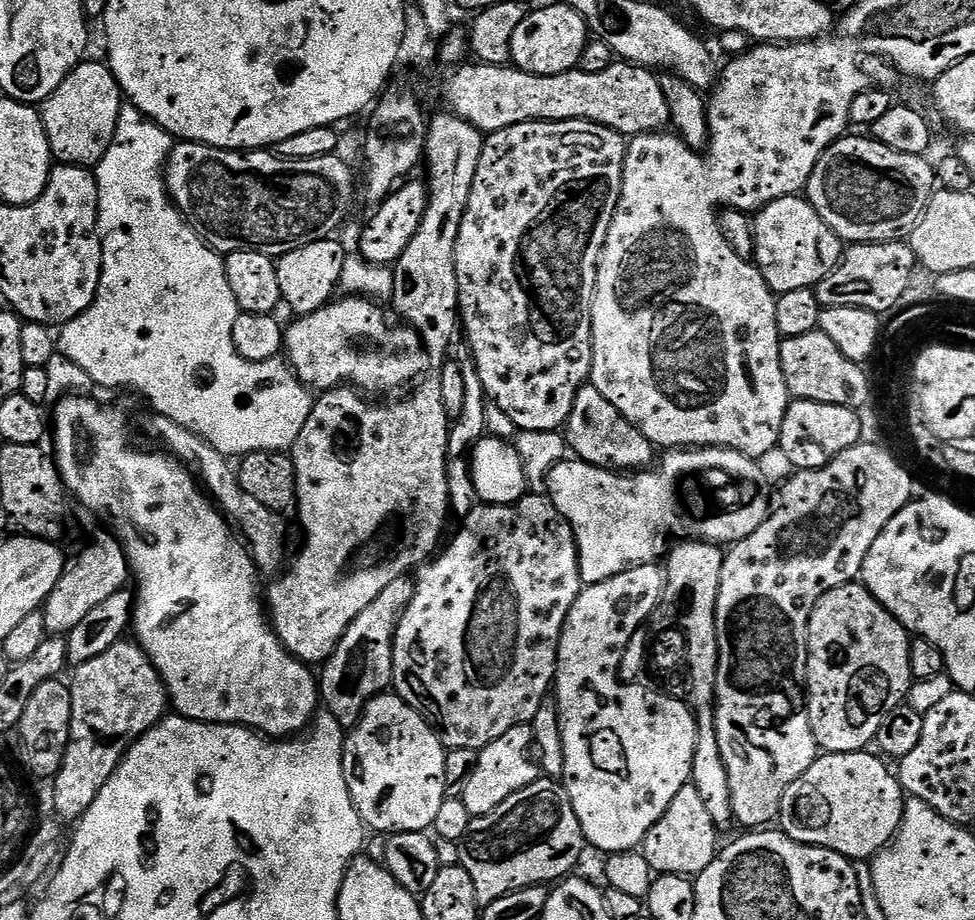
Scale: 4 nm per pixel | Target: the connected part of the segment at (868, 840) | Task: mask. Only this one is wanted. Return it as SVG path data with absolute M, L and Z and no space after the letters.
M865 750L817 755L810 770L806 770L806 774L798 778L798 782L790 782L790 786L786 786L778 817L779 831L787 834L794 842L834 850L853 862L868 862L883 852L895 840L900 823L904 820L906 793L900 785L897 773L893 769L891 772L879 755L871 756L870 753L871 751Z

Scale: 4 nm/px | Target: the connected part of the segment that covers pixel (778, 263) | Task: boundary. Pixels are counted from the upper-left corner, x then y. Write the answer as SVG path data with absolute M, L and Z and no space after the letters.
M803 195L778 198L754 216L756 254L754 263L762 278L779 294L803 288L815 289L840 265L845 245L838 234L814 210L814 206Z

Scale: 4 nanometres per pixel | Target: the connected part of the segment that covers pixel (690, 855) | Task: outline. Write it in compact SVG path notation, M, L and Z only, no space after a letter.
M690 782L682 786L682 790L678 790L666 814L662 814L662 818L658 818L654 826L650 826L650 834L646 834L642 851L646 862L650 862L653 873L661 876L695 878L702 870L706 870L706 866L710 866L710 862L714 862L718 851L716 836L718 830L714 826L714 821L710 819L698 790Z

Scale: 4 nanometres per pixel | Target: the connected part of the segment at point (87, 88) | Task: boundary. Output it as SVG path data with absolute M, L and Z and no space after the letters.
M91 58L85 59L71 74L64 79L62 86L50 94L38 111L42 118L42 126L46 130L46 138L50 142L53 161L62 164L79 164L81 168L91 169L100 163L100 159L110 150L110 142L116 136L116 127L122 107L122 93L114 74L108 69L107 63Z

